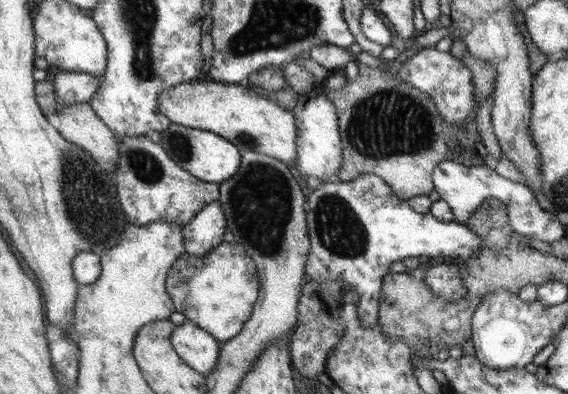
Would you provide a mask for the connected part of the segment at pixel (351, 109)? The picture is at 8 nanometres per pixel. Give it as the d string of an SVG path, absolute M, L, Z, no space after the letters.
M358 65L358 76L346 80L342 90L332 90L323 83L316 88L328 95L337 107L344 164L338 178L348 182L360 174L377 174L385 179L402 199L428 195L432 190L433 170L442 161L454 161L464 166L482 166L490 156L481 141L475 123L464 129L447 123L437 111L429 95L387 72L386 68Z

